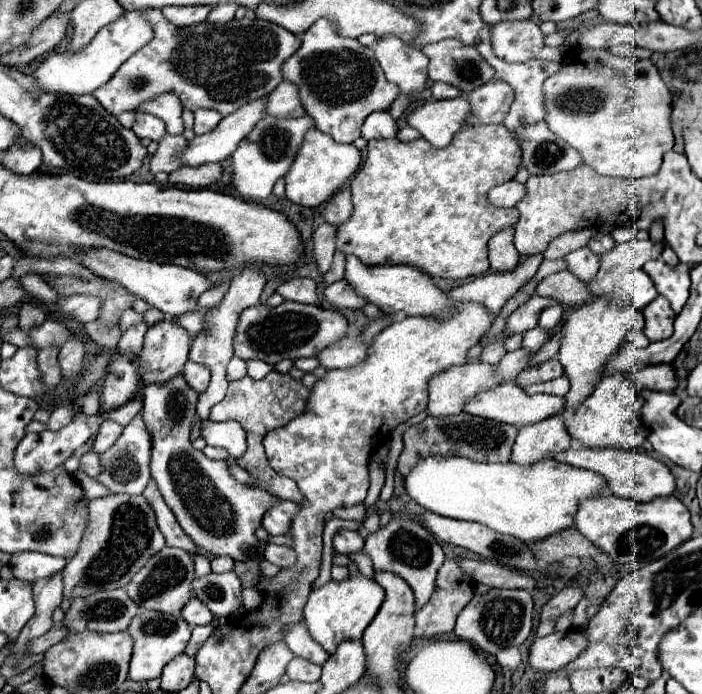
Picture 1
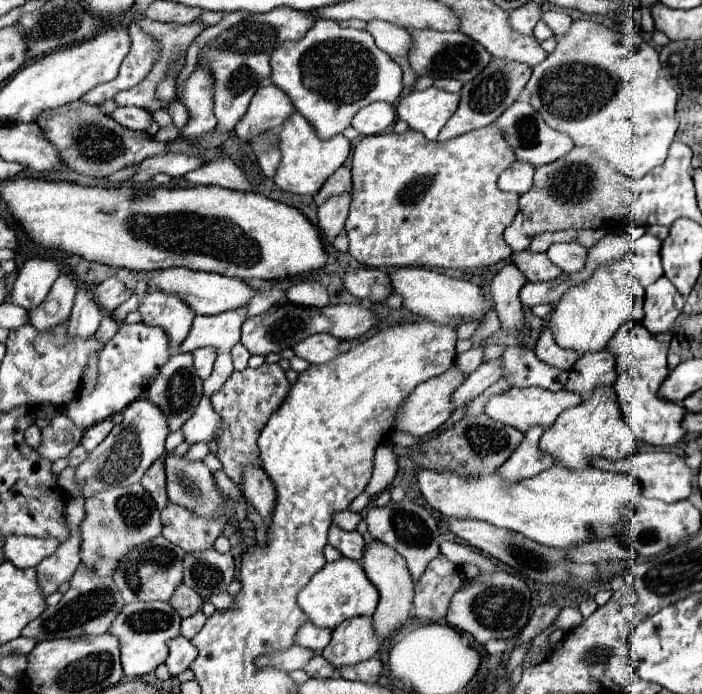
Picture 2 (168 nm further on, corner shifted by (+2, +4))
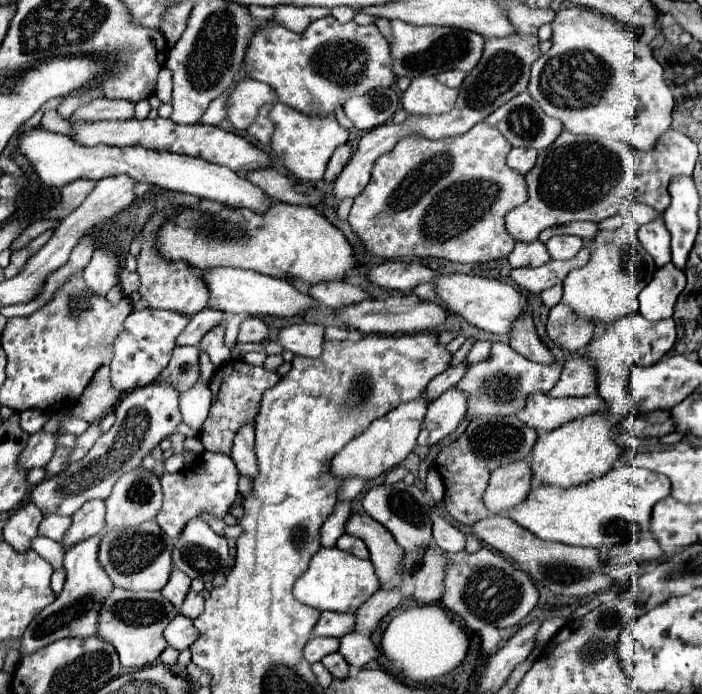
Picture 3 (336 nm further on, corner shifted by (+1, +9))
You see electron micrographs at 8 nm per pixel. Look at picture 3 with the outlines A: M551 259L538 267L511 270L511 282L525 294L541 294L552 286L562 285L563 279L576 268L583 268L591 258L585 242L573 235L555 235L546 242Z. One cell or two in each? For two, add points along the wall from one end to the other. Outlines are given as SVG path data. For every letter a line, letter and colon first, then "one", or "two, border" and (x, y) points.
A: two, border (585, 244), (569, 259), (551, 259)

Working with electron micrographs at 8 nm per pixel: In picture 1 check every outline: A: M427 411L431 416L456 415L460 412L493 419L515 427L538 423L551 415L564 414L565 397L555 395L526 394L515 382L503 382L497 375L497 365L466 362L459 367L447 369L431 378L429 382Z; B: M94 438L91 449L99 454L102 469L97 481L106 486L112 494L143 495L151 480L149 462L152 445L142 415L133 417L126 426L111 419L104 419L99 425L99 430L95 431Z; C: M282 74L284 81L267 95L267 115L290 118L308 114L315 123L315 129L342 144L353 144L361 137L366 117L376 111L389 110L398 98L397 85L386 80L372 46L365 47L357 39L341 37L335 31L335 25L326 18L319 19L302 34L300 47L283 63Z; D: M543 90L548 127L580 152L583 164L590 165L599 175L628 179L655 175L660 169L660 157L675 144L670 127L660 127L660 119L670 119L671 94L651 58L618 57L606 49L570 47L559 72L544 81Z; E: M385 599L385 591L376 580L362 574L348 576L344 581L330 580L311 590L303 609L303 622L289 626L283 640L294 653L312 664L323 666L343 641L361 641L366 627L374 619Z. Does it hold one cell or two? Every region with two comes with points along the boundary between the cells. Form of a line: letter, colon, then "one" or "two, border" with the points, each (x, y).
A: two, border (503, 382), (495, 387), (477, 392), (462, 406), (463, 411)
B: two, border (123, 426), (122, 432), (117, 439), (109, 448), (99, 454)
C: two, border (284, 80), (292, 82), (297, 87), (298, 98), (306, 113)
D: one
E: two, border (303, 622), (309, 634), (330, 654)

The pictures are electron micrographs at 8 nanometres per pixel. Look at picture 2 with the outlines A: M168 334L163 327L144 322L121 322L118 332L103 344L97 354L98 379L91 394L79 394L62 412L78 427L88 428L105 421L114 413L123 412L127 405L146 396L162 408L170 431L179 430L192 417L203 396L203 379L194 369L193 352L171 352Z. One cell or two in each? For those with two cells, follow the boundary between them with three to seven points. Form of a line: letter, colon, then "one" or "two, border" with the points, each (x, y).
A: two, border (172, 353), (159, 369), (155, 378), (146, 387), (144, 394)

